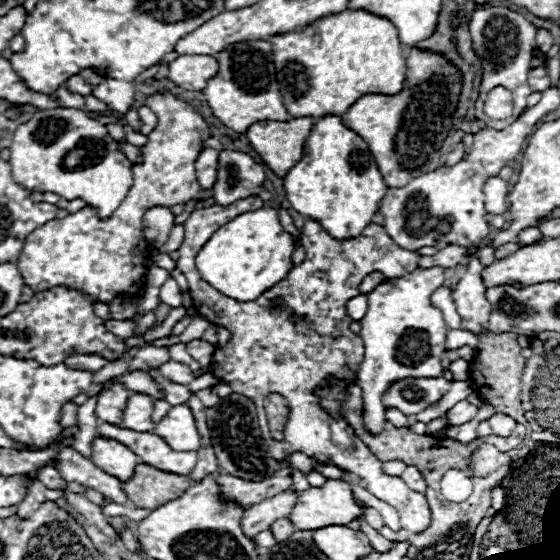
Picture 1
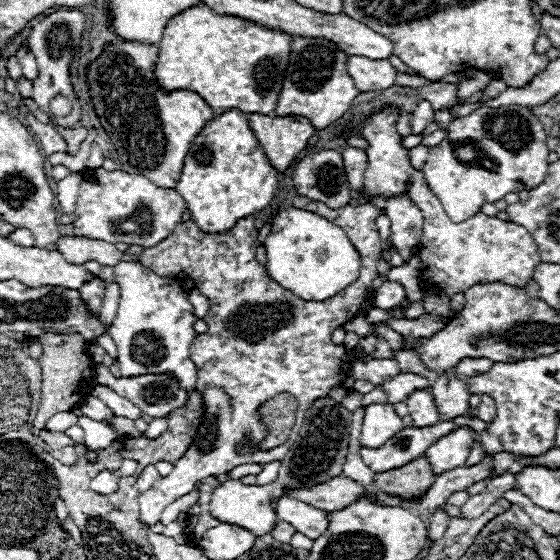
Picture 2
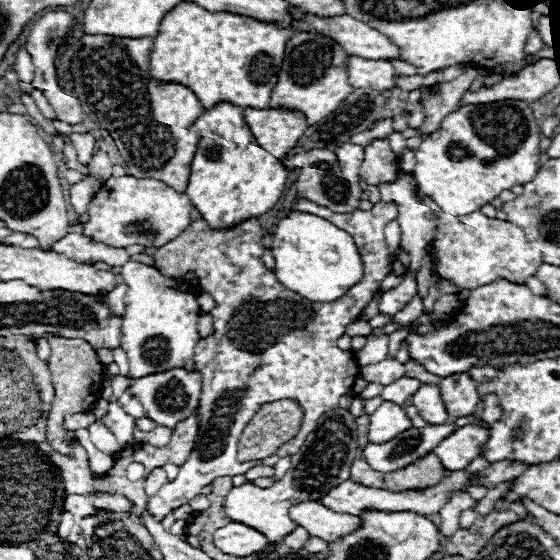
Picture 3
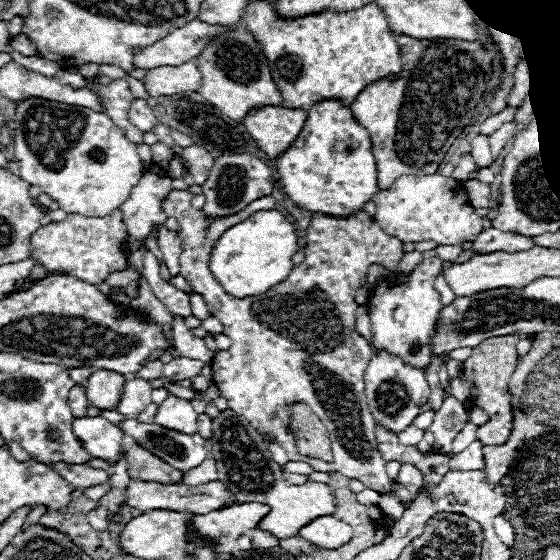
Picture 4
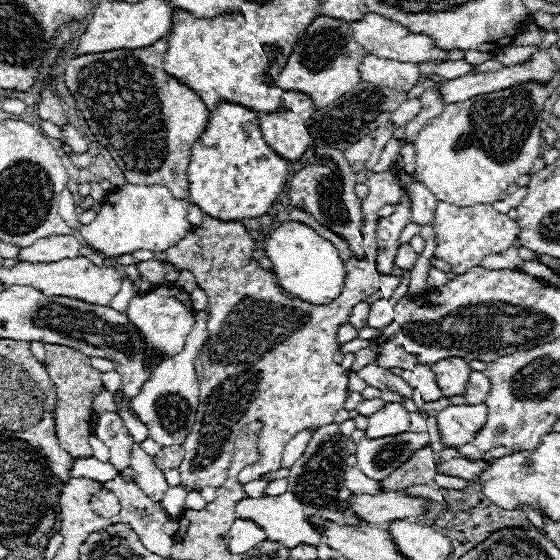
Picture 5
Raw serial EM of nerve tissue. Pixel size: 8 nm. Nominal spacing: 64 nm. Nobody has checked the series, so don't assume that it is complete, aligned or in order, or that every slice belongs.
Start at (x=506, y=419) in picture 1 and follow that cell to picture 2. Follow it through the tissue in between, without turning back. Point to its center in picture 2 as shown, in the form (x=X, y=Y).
(x=60, y=423)

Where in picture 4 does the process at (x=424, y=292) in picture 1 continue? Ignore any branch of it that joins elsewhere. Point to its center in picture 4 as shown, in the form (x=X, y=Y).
(x=404, y=310)

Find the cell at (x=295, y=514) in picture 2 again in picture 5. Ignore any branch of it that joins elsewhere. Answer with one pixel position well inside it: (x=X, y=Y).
(x=371, y=547)

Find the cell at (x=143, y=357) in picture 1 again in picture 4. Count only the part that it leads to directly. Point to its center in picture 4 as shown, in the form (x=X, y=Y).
(x=152, y=369)

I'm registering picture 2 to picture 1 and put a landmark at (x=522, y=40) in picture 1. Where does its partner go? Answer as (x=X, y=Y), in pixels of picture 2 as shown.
(x=37, y=40)

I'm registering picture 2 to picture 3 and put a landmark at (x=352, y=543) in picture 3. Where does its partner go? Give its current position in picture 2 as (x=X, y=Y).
(x=345, y=540)

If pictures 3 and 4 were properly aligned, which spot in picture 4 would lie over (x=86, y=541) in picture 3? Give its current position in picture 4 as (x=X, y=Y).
(x=480, y=538)

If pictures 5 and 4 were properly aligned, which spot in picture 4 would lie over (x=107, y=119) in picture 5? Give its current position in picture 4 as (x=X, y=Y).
(x=456, y=110)

